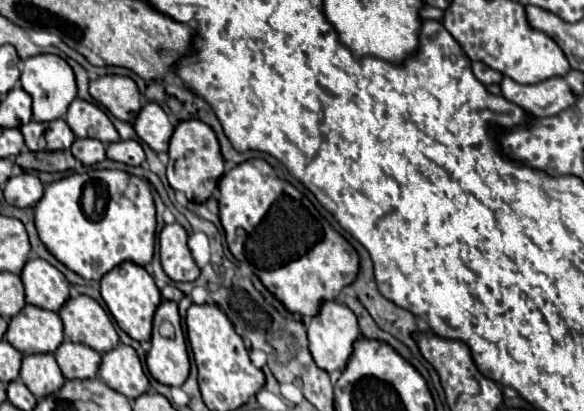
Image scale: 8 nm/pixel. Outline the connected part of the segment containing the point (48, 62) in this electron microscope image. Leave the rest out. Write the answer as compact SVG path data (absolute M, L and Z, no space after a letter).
M38 54L24 60L24 70L20 76L22 88L32 96L32 118L36 122L50 122L56 118L62 118L70 106L70 102L76 98L76 80L72 68L54 54Z

